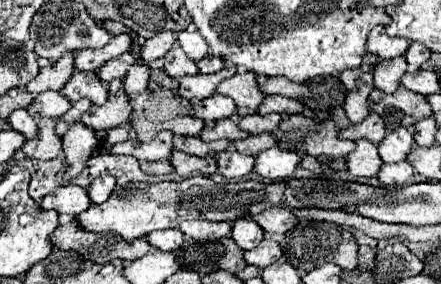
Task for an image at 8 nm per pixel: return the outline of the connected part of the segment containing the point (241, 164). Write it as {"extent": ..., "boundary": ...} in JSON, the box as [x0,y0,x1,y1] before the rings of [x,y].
{"extent":[216,149,254,179],"boundary":[[[228,149],[228,151],[218,153],[216,163],[218,163],[220,175],[224,175],[224,177],[228,177],[228,179],[240,179],[240,177],[252,173],[254,157],[242,155],[242,153],[238,153],[236,149]]]}

